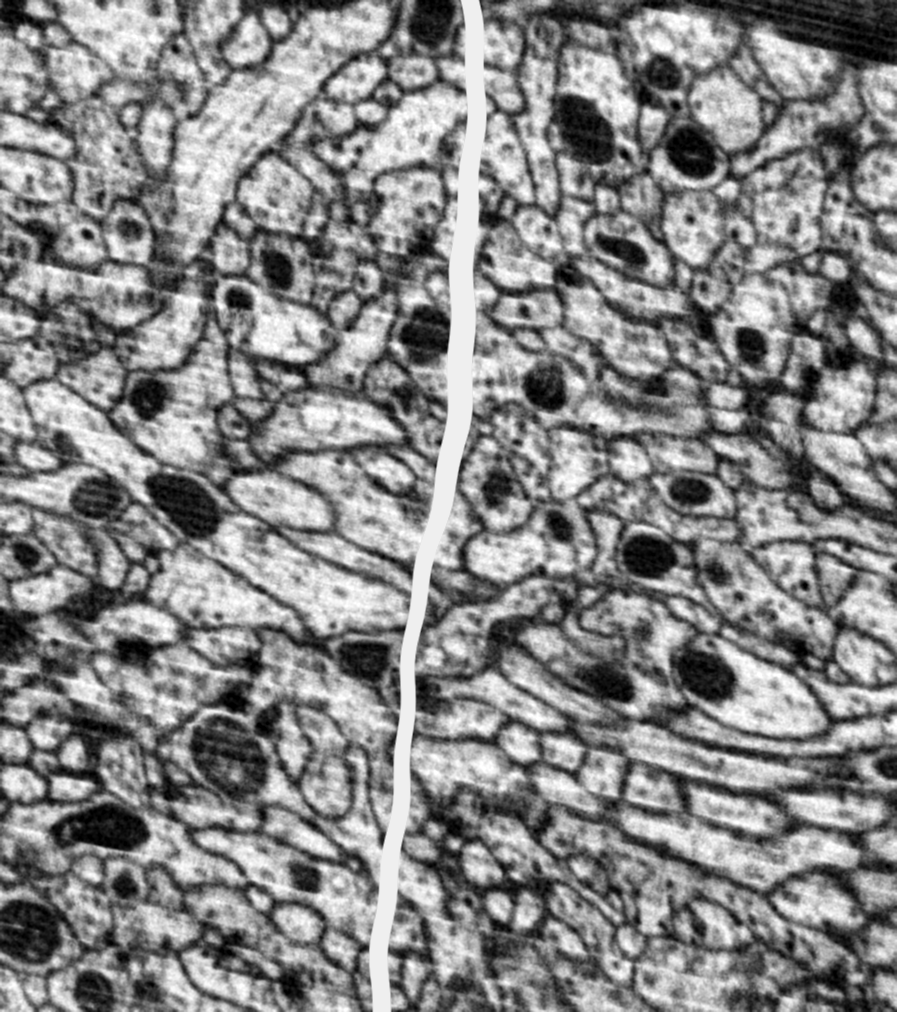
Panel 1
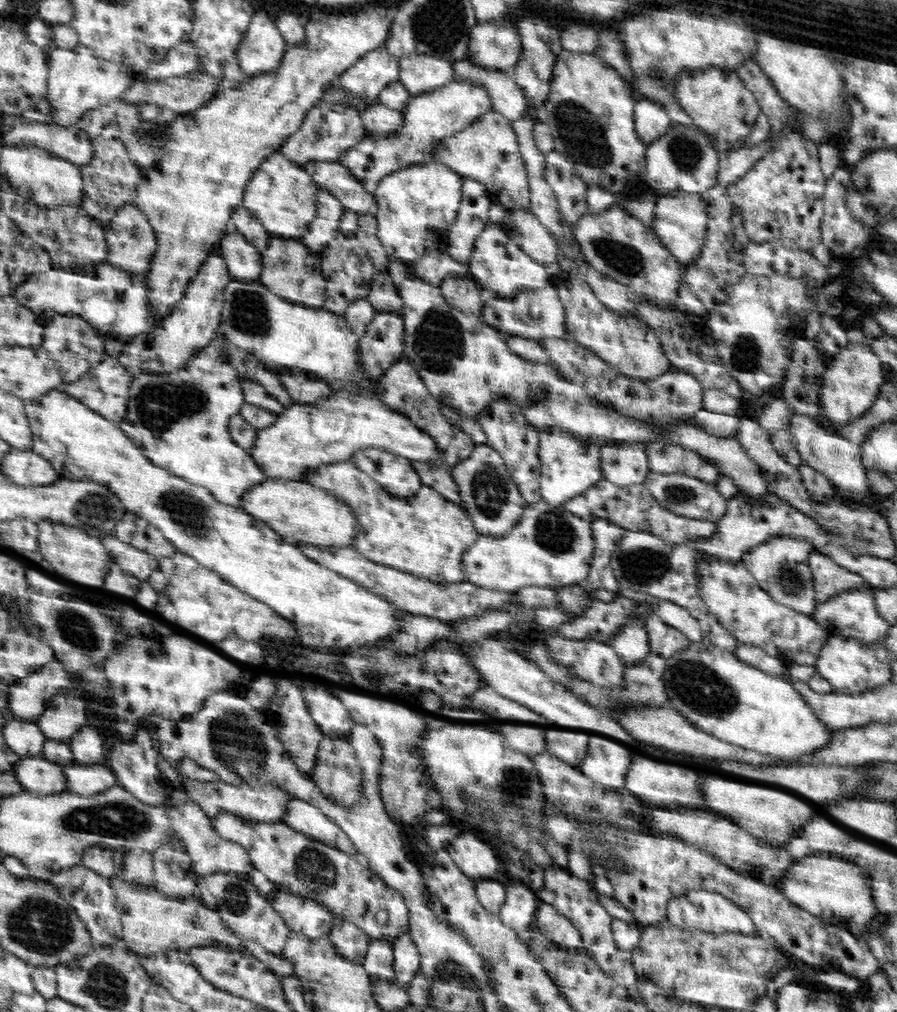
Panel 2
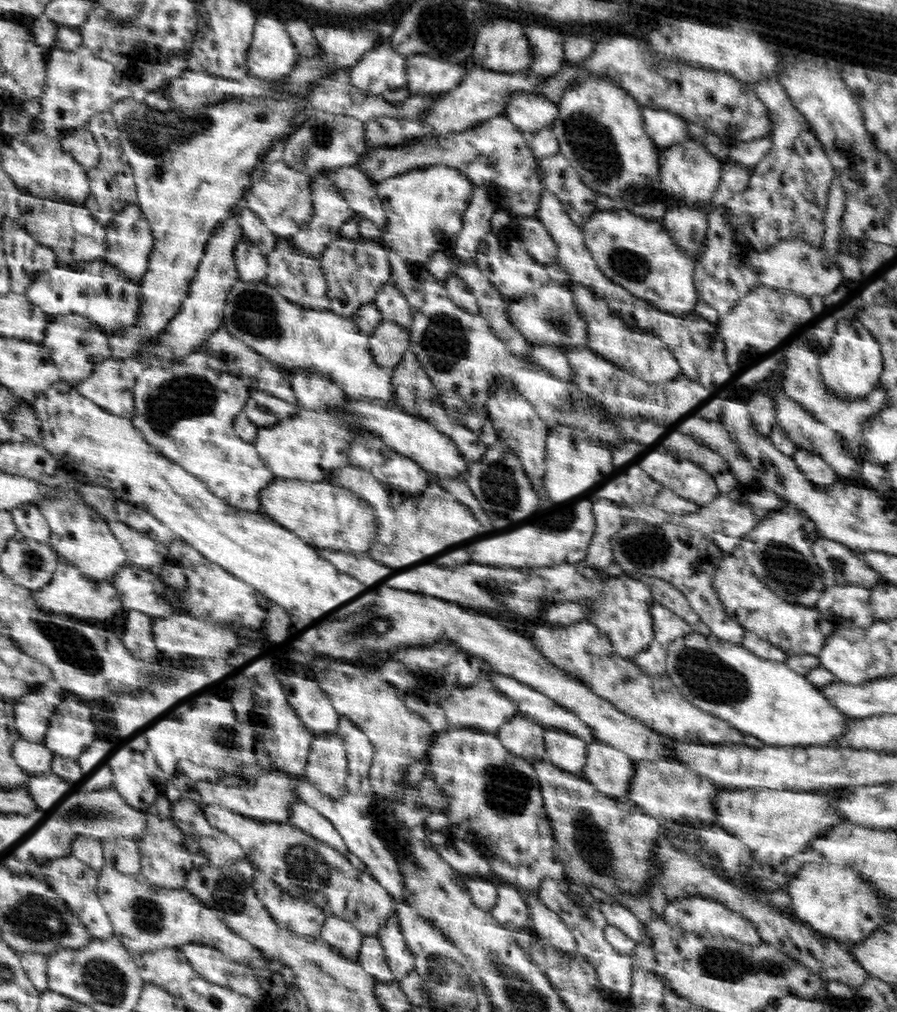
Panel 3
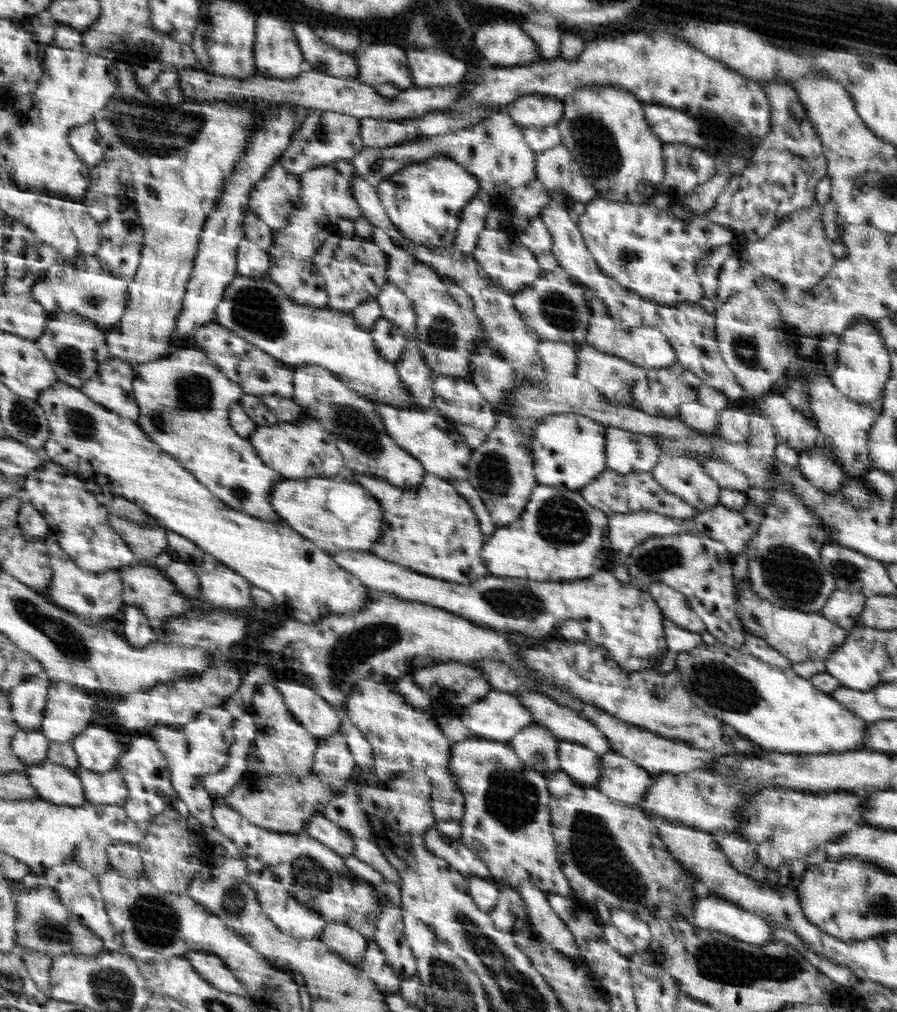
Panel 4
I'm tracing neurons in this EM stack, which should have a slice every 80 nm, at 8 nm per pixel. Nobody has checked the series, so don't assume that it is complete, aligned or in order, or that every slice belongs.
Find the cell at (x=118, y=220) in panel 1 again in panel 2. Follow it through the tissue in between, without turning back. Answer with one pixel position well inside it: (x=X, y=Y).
(x=132, y=243)

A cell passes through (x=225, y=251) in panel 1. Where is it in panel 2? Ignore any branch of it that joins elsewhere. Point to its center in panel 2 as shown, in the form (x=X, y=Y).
(x=245, y=261)

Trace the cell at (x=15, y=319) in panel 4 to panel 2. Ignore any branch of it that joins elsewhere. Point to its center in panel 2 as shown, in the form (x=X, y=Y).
(x=5, y=322)

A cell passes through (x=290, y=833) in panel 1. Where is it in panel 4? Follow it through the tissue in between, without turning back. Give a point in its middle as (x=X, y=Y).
(x=331, y=835)

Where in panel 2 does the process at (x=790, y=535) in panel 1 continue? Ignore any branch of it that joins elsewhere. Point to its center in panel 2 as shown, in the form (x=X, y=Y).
(x=749, y=520)

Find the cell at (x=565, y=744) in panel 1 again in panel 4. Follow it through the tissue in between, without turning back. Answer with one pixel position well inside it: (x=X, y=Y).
(x=583, y=764)

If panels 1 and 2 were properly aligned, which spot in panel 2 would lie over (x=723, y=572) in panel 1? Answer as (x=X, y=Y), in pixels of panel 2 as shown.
(x=711, y=577)

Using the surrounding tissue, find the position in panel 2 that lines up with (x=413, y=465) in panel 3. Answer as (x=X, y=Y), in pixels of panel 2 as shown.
(x=407, y=465)

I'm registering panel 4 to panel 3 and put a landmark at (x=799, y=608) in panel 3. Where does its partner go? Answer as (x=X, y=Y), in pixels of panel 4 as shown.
(x=802, y=613)

